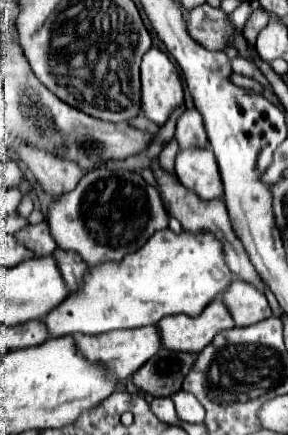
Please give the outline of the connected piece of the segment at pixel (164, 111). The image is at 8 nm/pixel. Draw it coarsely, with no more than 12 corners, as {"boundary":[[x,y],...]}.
{"boundary":[[152,47],[142,59],[140,115],[162,127],[184,99],[178,69]]}

